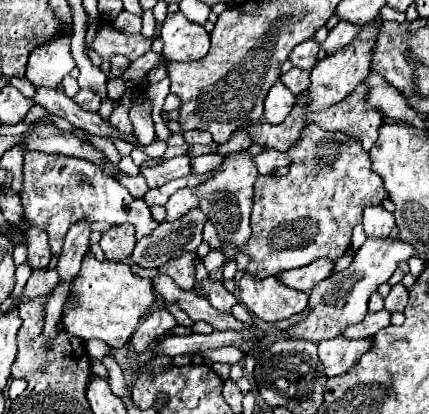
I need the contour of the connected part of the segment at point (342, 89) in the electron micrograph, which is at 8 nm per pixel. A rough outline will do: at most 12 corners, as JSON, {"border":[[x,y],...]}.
{"border":[[378,16],[312,70],[312,112],[344,100],[370,72]]}

